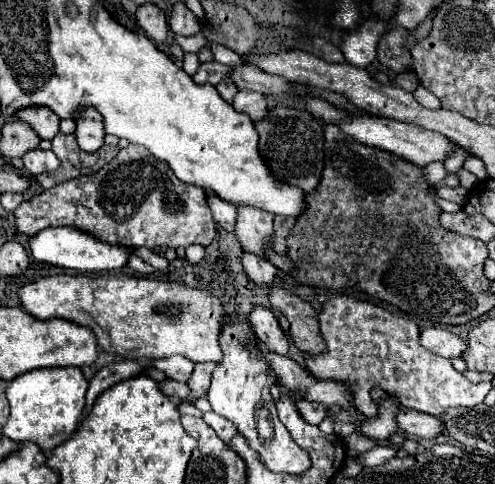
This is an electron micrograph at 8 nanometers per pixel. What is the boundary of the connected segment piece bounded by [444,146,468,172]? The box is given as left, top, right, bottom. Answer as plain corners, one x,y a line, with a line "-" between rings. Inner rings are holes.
458,146
458,148
456,148
456,152
454,152
452,156
448,156
448,160
446,160
444,164
446,164
448,172
452,172
452,170
462,168
462,166
464,166
464,162
466,162
466,158
468,158
468,154
462,150
462,146

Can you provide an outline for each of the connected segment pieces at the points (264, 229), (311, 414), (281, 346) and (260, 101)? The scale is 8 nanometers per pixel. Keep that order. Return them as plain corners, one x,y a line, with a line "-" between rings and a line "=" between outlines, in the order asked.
240,206
236,216
234,234
240,240
242,248
246,252
254,252
258,256
264,256
264,248
268,244
268,236
272,234
272,214
254,206
=
298,400
296,408
308,424
320,424
326,418
326,412
324,408
320,408
320,404
308,404
306,400
=
254,306
248,316
248,324
256,332
256,338
266,344
266,348
278,354
288,354
288,340
270,308
=
238,90
238,94
234,96
232,106
234,106
234,110
248,114
254,122
262,120
268,112
266,98
258,92
252,92
252,90

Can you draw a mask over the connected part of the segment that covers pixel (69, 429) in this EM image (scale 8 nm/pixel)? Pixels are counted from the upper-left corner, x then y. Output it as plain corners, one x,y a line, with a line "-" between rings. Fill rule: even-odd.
40,368
16,376
8,388
6,398
10,402
10,418
2,428
2,434
14,442
34,442
42,450
54,448
68,440
76,428
84,410
84,394
88,382
80,368

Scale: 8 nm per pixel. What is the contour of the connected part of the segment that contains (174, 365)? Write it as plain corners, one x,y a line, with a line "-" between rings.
170,356
170,358
162,358
162,360
152,360
152,366
162,370
170,380
186,382
188,376
192,374
194,362
190,362
188,358
182,358
182,356

